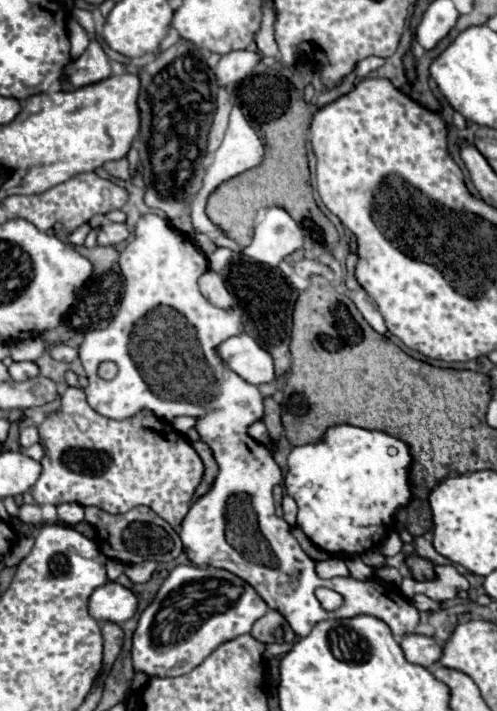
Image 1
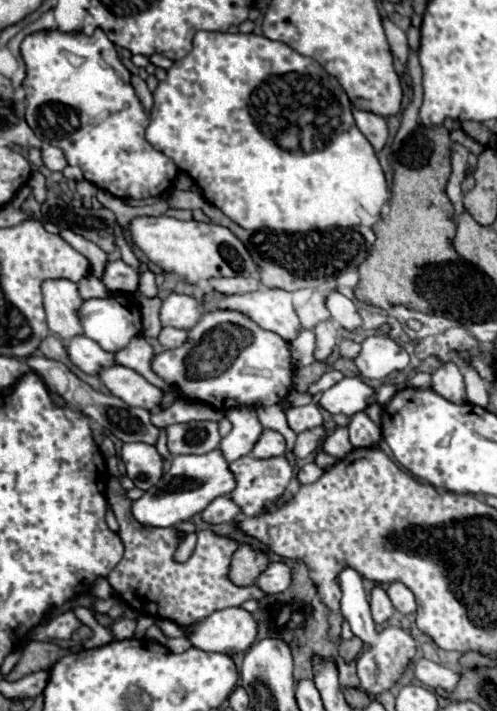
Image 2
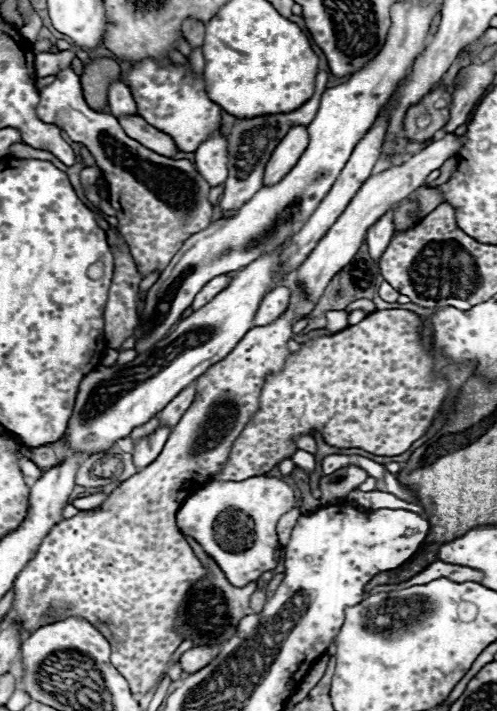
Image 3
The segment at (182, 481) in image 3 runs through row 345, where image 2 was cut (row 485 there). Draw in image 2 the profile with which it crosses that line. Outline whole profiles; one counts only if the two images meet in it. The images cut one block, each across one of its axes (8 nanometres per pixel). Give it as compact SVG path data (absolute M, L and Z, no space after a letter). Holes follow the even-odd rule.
M244 456L244 458L238 458L236 462L232 462L230 466L232 466L232 472L236 474L236 490L232 492L232 500L242 508L242 512L246 516L258 516L258 514L264 514L266 510L270 510L276 504L276 500L284 494L290 478L294 476L292 466L284 456L268 458L268 460Z

